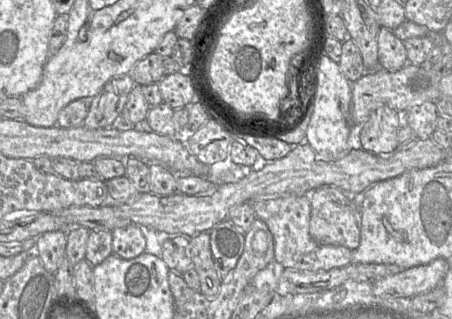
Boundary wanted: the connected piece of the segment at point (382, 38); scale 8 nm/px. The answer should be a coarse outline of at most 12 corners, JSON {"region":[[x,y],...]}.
{"region":[[381,27],[379,67],[397,71],[408,64],[404,42]]}

